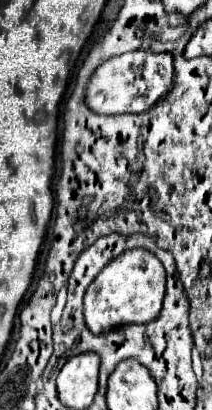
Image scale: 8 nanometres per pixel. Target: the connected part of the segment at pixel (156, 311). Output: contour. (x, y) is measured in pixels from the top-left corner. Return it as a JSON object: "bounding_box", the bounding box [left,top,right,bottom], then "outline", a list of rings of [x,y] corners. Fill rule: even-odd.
{"bounding_box":[84,250,166,334],"outline":[[[126,250],[116,256],[104,270],[94,278],[84,296],[84,318],[90,332],[100,334],[104,330],[122,324],[148,324],[160,316],[160,306],[166,290],[166,272],[160,260],[142,250]]]}

